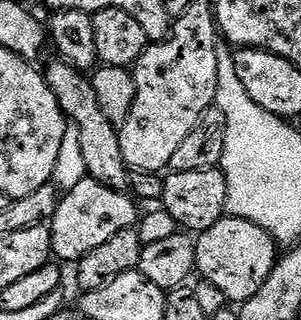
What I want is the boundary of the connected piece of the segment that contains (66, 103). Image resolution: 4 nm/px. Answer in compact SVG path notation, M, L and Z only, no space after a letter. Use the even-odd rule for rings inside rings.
M55 62L46 70L48 88L54 93L65 120L71 121L76 128L78 141L82 145L82 161L86 161L88 170L87 178L96 179L102 185L113 187L115 191L124 191L129 186L130 168L122 157L117 124L109 121L106 113L98 109L91 78L85 72L74 70L66 62Z

